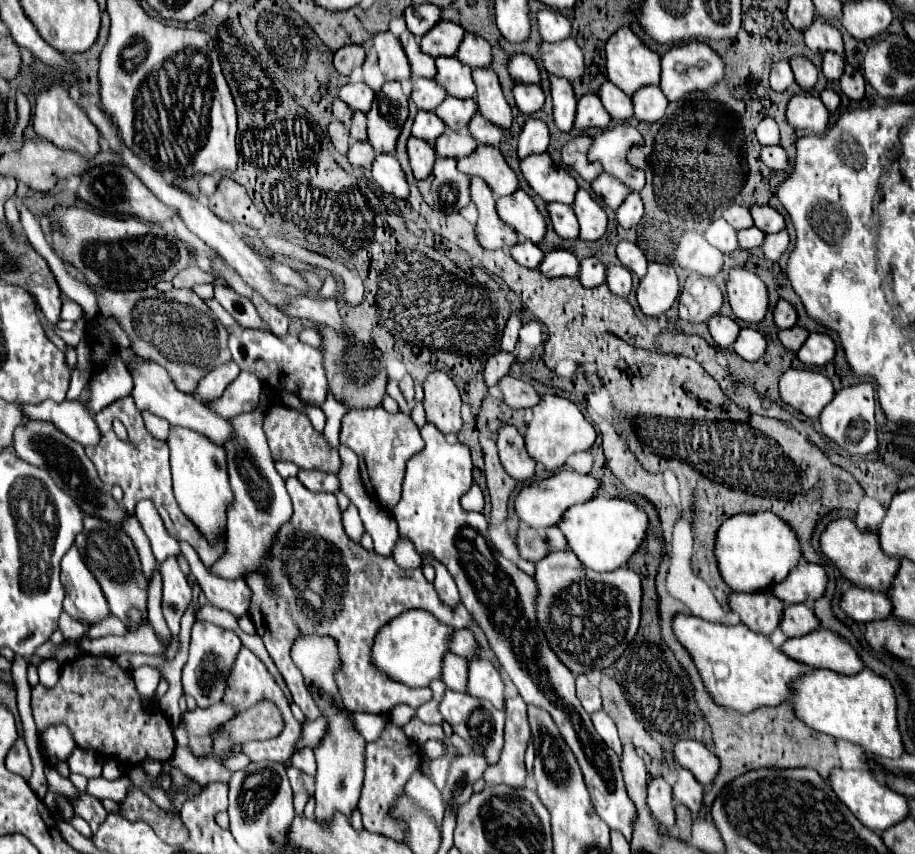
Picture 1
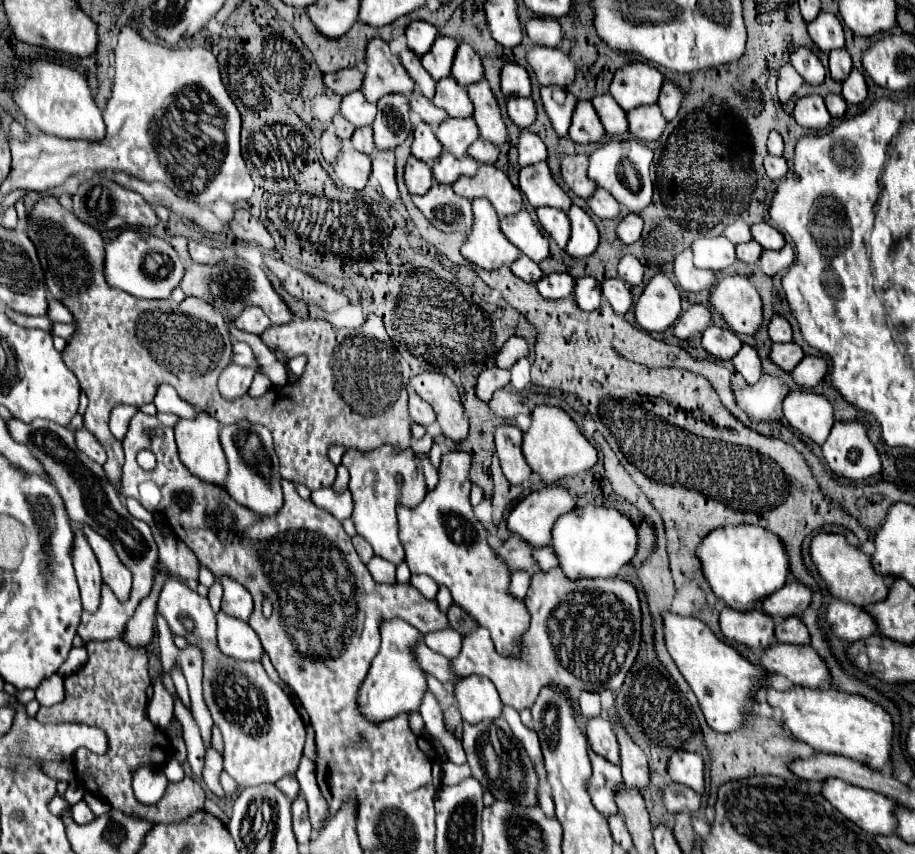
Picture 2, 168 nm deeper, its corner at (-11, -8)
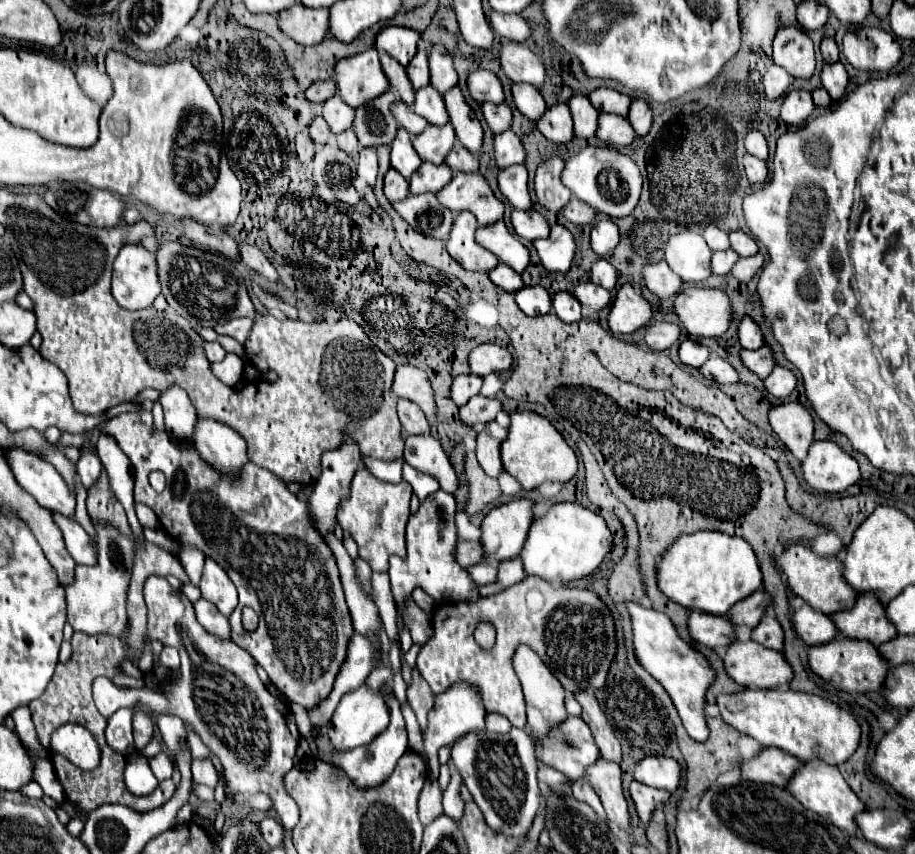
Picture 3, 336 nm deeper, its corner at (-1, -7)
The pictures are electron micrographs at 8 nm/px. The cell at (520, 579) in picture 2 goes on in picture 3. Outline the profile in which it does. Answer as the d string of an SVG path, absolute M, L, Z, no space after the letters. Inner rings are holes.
M490 563L472 565L466 571L472 577L472 581L478 583L478 585L488 585L488 583L494 583L494 579L496 579L496 567L490 565Z

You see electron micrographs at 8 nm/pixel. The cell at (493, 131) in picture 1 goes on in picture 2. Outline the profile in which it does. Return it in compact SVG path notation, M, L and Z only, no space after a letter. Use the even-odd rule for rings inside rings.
M478 138L470 148L468 148L468 154L476 160L476 162L486 162L486 164L494 164L498 160L498 154L500 154L500 148L484 138Z

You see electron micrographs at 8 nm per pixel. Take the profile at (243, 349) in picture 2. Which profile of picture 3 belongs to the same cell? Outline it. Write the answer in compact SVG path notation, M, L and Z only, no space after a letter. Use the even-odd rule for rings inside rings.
M204 343L204 355L206 355L206 359L210 363L214 363L214 361L222 361L226 351L224 351L224 347L220 343Z

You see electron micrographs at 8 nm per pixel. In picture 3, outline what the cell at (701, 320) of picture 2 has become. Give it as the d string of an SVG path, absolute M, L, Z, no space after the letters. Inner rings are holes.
M652 321L646 325L644 333L644 343L648 345L650 351L666 351L670 349L680 337L680 327L674 323L664 323L664 321Z

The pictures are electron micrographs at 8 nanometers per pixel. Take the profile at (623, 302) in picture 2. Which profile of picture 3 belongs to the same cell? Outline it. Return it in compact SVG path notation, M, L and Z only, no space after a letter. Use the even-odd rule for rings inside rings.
M580 283L570 293L576 301L580 301L582 307L592 307L596 311L604 309L610 303L610 293L604 287L596 287L594 283Z

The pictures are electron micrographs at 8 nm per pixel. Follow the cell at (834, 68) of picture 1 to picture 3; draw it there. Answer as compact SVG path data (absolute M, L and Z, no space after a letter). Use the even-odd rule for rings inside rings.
M824 37L820 43L820 51L826 63L836 63L838 61L838 45L832 37Z

